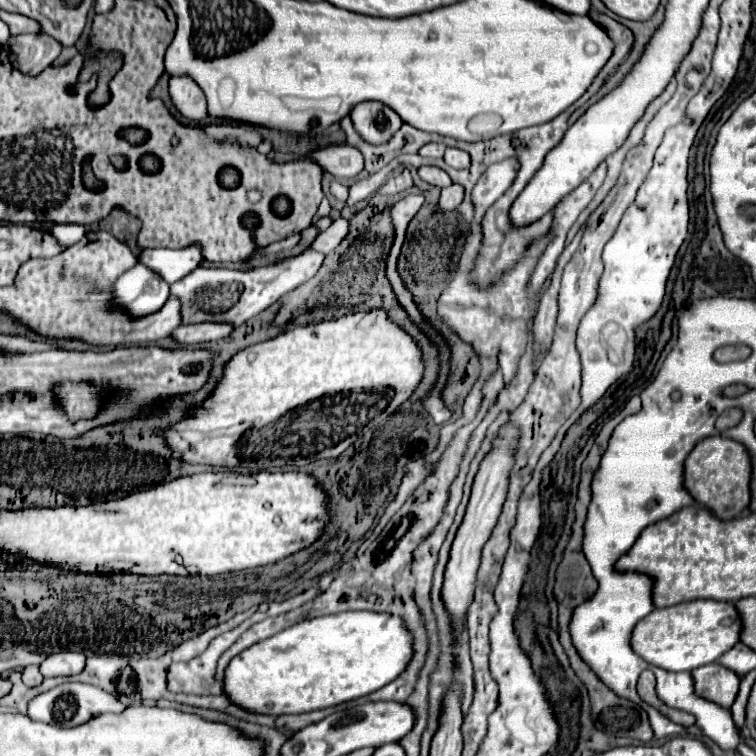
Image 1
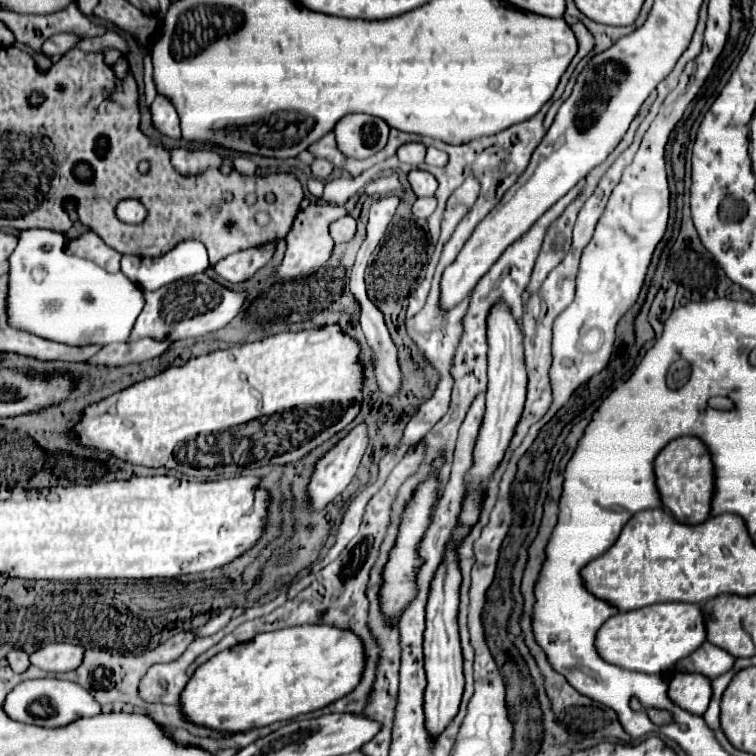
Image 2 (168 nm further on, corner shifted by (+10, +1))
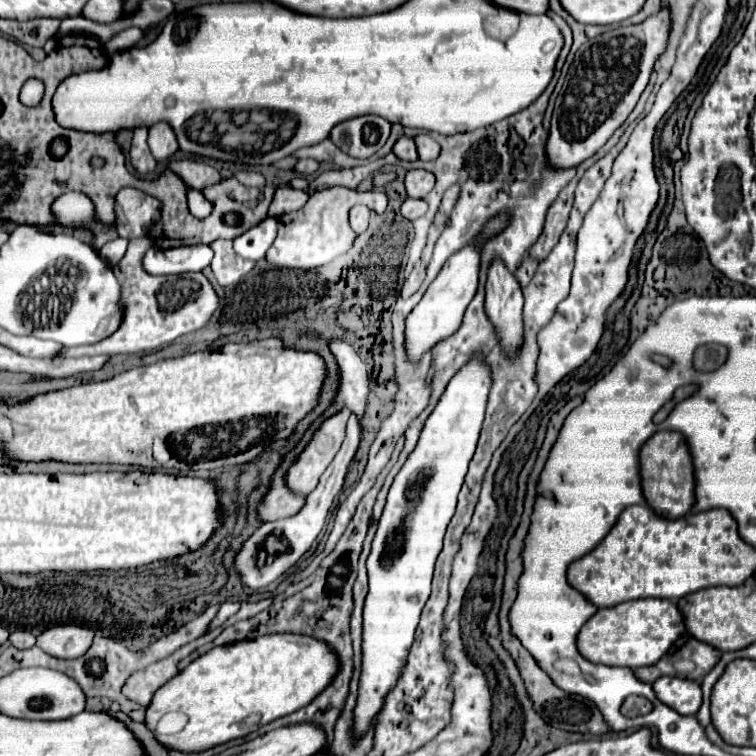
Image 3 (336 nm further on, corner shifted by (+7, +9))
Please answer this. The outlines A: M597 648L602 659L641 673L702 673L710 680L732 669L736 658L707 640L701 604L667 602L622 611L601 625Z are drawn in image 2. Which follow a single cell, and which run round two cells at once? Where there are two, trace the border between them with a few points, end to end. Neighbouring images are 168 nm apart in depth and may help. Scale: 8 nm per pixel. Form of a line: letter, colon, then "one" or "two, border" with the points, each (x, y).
A: two, border (707, 640), (692, 654), (682, 658), (672, 670)

